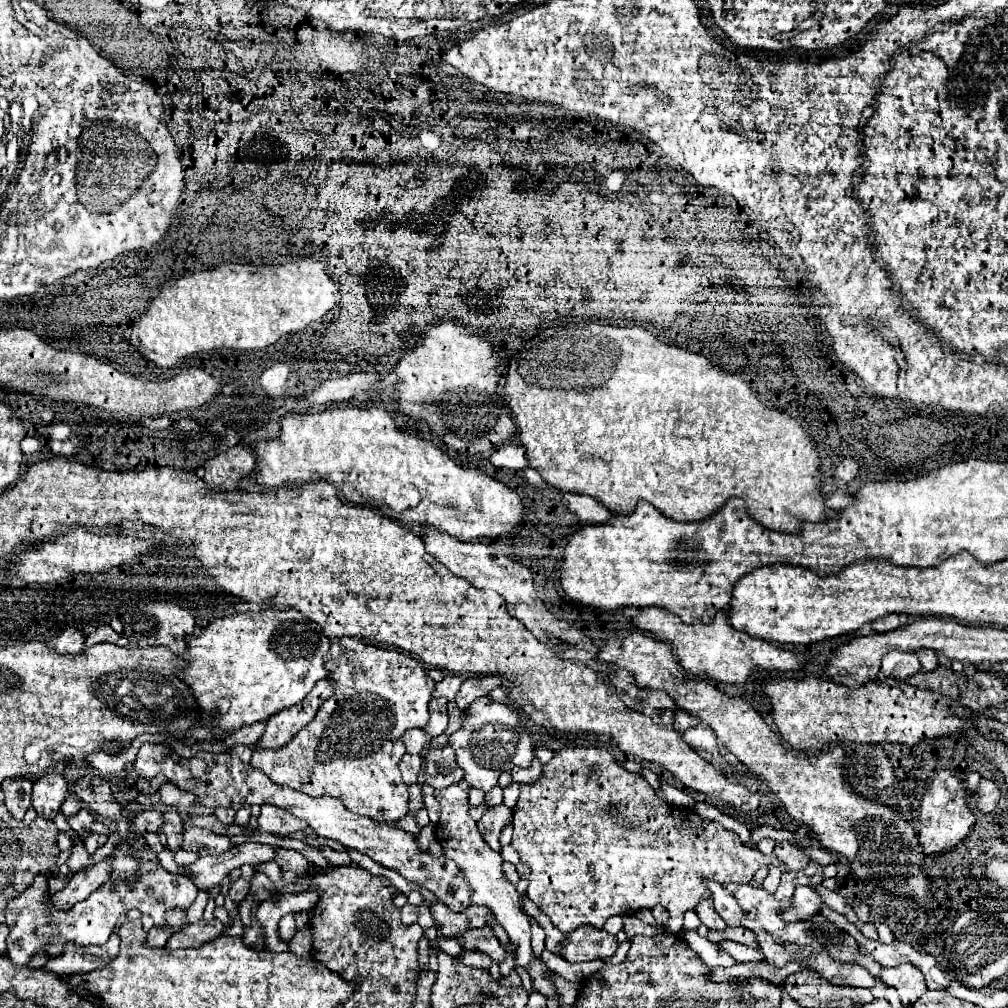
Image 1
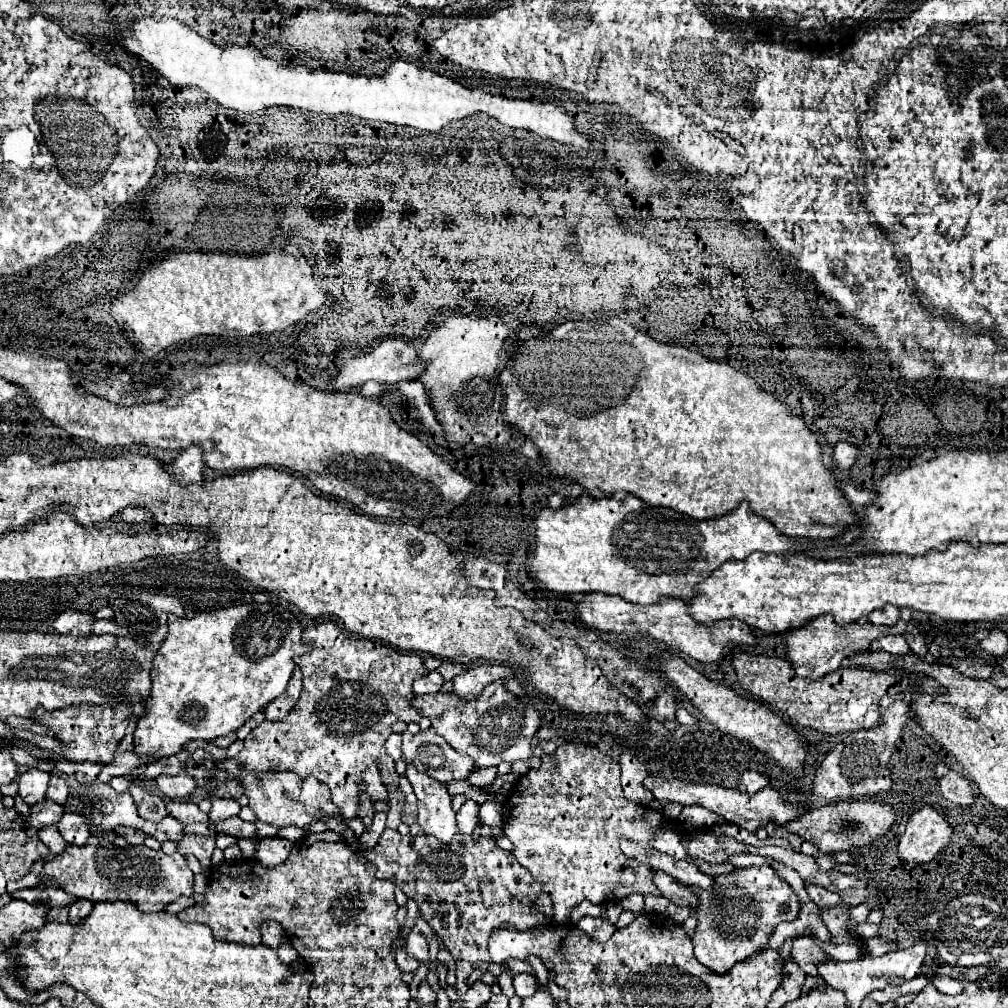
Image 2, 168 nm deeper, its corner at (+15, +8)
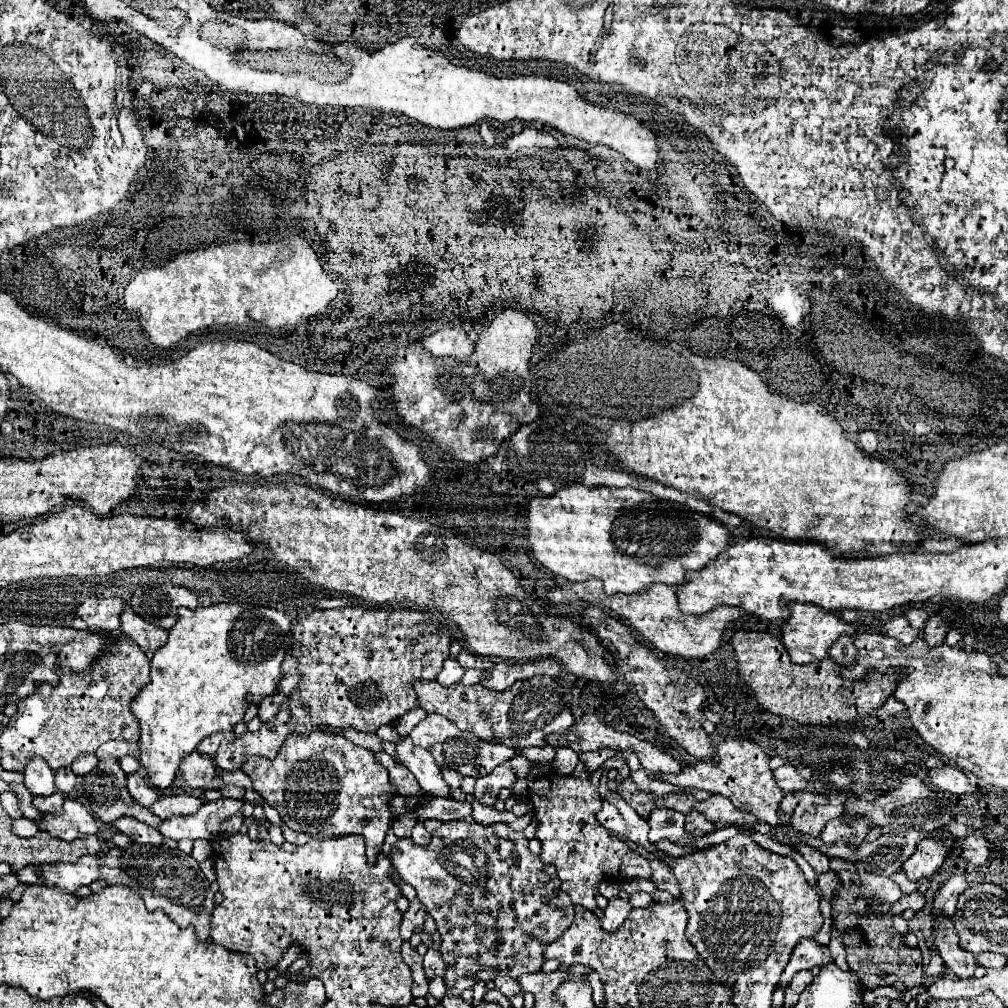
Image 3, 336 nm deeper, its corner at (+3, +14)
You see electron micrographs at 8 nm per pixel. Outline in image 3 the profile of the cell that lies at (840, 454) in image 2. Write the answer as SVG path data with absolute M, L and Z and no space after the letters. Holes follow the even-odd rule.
M863 431L859 435L859 447L863 453L867 455L873 455L877 451L877 445L879 445L879 437L875 431Z

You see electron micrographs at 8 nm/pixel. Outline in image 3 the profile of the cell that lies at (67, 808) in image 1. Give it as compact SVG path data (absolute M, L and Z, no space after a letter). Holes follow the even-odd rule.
M65 767L65 769L59 769L55 773L55 785L61 793L69 793L75 785L75 773L71 771L71 767Z

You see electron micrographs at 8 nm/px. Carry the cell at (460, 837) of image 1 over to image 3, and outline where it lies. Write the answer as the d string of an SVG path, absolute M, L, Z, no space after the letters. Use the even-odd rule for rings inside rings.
M401 737L395 745L397 761L407 767L419 781L423 791L435 791L437 795L449 795L449 785L441 777L439 765L433 761L427 749L413 745L409 737Z

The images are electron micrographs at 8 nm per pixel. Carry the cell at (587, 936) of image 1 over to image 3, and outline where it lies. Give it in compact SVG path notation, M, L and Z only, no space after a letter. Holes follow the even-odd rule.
M615 897L615 899L609 901L609 905L605 909L595 909L595 915L599 917L605 931L615 931L627 919L629 911L631 911L629 901L623 901L623 899Z

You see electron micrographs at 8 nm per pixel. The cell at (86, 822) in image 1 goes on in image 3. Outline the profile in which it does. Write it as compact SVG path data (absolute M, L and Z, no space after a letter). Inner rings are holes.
M53 793L49 797L33 797L33 807L41 813L51 813L51 811L61 811L61 805L63 805L63 797Z

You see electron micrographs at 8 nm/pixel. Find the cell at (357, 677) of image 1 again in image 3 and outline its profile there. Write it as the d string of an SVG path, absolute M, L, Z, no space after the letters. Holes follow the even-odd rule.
M349 607L349 609L327 609L313 611L311 615L299 619L293 625L293 657L299 661L299 685L281 705L279 713L261 725L257 733L245 733L235 741L225 741L219 745L215 763L225 771L241 769L245 755L259 755L273 759L291 733L307 735L317 731L321 725L333 727L353 727L365 733L375 733L381 725L391 725L397 717L405 715L417 707L417 697L413 697L413 683L419 679L435 679L443 669L443 661L449 657L451 629L445 617L419 607Z

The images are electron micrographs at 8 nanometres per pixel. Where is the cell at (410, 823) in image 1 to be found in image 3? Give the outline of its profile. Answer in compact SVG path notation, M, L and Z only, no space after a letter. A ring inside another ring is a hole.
M417 823L415 829L413 829L411 839L413 839L417 845L429 845L429 841L431 841L431 833L423 827L423 823Z

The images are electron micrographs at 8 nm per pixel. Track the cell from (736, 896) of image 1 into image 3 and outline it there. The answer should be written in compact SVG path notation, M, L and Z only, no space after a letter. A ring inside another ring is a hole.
M603 791L601 797L603 797L603 807L597 815L597 821L601 821L601 825L605 825L611 833L627 835L639 847L645 847L647 851L655 851L655 845L647 841L647 831L649 831L647 819L639 817L635 809L631 809L627 803L621 807L615 803L609 803L607 791Z

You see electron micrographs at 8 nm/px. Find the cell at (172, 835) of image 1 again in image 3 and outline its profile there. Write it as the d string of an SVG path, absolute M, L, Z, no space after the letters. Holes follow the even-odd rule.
M131 773L127 775L127 789L131 793L131 797L143 805L143 807L149 807L153 805L159 797L157 797L157 791L145 783L145 779L139 775L139 773Z

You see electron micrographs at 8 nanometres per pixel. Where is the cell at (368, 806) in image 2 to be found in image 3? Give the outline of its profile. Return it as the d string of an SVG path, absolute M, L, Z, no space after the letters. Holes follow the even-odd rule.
M313 731L309 735L287 737L285 745L281 745L273 761L265 757L247 757L241 769L251 777L253 789L271 807L277 809L279 817L287 827L291 827L293 831L307 833L311 837L327 837L329 831L331 831L331 837L363 835L367 861L371 861L371 865L377 863L383 839L387 837L389 825L393 821L393 813L389 811L393 789L389 783L387 769L375 761L371 751L347 741L341 735L333 735L327 731Z

